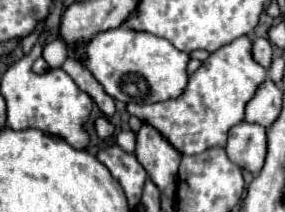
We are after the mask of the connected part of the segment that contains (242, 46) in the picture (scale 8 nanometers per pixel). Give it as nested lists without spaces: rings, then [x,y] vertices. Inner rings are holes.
[[[245,34],[211,52],[207,62],[189,76],[187,90],[179,98],[141,106],[131,102],[127,104],[127,112],[157,128],[181,154],[201,154],[209,148],[223,148],[229,128],[243,120],[245,104],[267,78],[267,70],[251,58],[251,42],[253,38]]]

